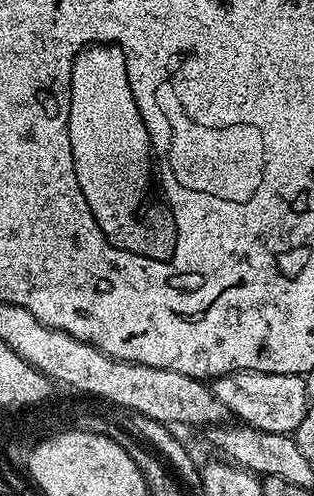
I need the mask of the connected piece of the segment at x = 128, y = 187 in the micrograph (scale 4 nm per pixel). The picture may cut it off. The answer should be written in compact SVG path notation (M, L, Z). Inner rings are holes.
M97 43L90 47L83 48L73 61L71 70L71 108L69 109L69 141L71 142L71 160L77 173L77 181L81 185L81 193L85 193L85 201L97 221L97 225L105 233L105 237L117 249L133 253L137 257L145 257L153 261L167 261L175 256L175 243L178 240L179 230L175 228L175 218L171 216L170 210L166 206L151 207L148 211L139 211L143 207L143 202L147 199L147 186L153 183L153 152L151 149L151 138L145 129L145 121L137 109L137 101L133 101L133 89L129 89L129 77L127 76L127 66L125 65L125 53L120 47L113 43Z

